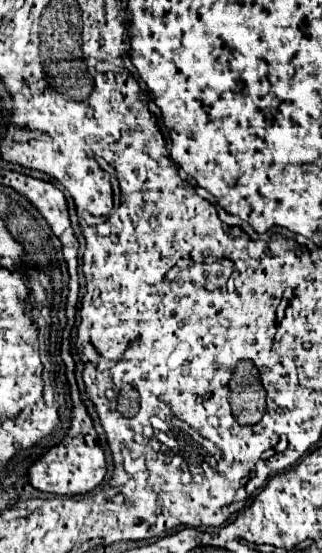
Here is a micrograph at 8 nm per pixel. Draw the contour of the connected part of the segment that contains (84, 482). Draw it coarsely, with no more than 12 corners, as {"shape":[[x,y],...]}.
{"shape":[[71,329],[61,357],[73,402],[69,435],[31,469],[29,483],[55,495],[85,495],[107,475],[75,381]]}

